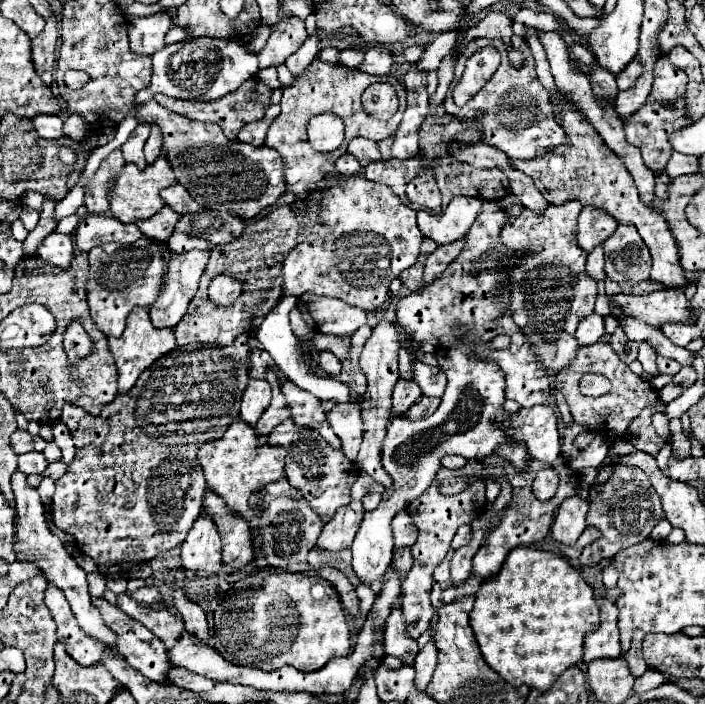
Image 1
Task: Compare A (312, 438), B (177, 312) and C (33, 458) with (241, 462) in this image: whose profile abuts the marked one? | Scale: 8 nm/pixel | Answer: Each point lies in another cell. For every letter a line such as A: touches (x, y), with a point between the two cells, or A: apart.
A: touches (284, 457)
B: apart
C: apart

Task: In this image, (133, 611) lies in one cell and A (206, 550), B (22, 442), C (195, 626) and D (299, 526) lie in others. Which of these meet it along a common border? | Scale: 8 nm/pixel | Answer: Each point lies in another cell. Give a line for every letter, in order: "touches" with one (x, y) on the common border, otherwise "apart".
A: apart
B: apart
C: touches (180, 617)
D: apart

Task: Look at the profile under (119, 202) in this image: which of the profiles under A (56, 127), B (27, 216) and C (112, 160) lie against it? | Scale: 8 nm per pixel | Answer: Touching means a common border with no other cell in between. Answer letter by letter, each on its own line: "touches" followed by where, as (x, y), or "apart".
A: apart
B: apart
C: touches (111, 188)

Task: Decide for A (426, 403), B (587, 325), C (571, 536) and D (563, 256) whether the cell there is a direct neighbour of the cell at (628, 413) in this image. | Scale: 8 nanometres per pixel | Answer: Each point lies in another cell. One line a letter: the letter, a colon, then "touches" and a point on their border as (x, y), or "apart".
A: apart
B: touches (589, 345)
C: apart
D: touches (567, 364)

